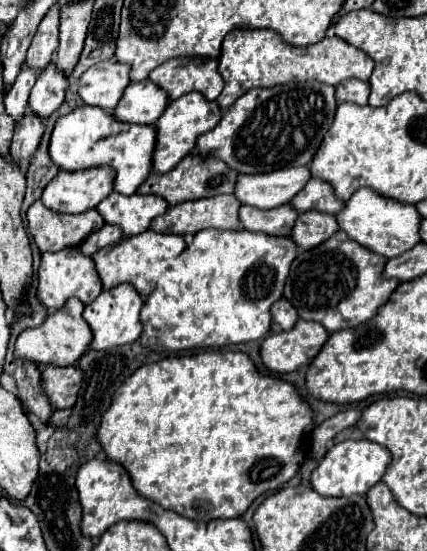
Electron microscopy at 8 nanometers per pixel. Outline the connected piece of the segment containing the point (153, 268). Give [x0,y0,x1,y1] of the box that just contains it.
[92,229,184,297]

